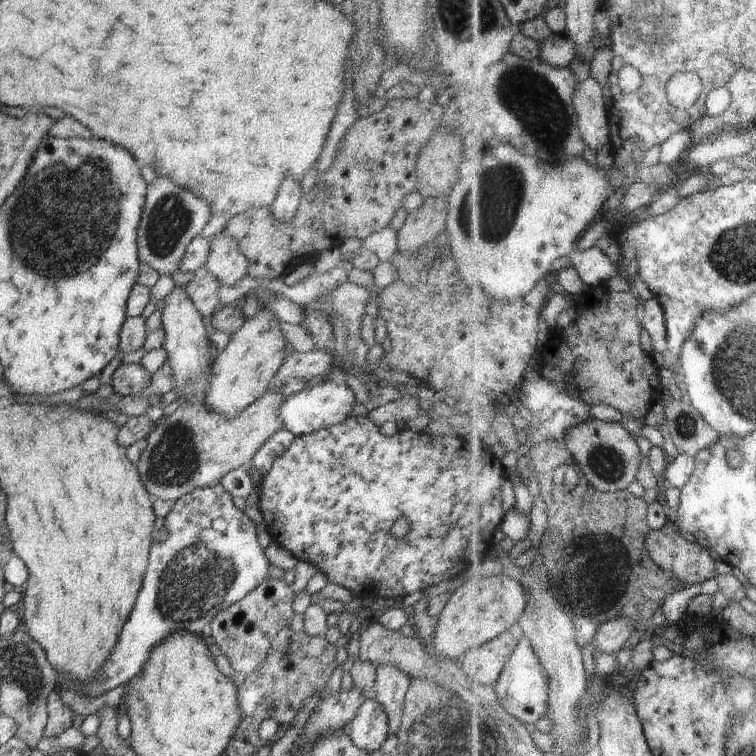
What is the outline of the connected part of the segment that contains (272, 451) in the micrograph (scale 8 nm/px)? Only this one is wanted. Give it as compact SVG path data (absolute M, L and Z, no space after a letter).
M282 429L280 432L276 432L274 436L270 436L270 438L262 444L260 450L254 455L254 458L250 460L249 465L253 473L259 475L259 479L257 479L258 481L254 485L254 493L256 492L257 495L260 494L262 478L270 472L274 460L284 454L284 450L292 444L292 440L295 438L296 436L288 429Z

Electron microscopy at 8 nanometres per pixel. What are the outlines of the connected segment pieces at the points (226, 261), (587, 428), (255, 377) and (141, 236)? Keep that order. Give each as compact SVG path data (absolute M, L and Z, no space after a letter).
M222 232L209 238L206 270L220 285L236 286L248 274L248 260L241 253L234 238Z
M590 418L588 422L580 422L566 434L567 448L576 456L576 464L596 488L602 492L620 492L626 490L636 480L644 455L636 438L624 427L623 423L606 422Z
M261 307L256 317L247 318L244 326L231 336L228 346L220 354L215 354L203 406L226 420L240 416L242 410L268 391L270 380L276 376L286 356L286 344L287 338L282 333L278 318Z
M156 176L148 184L144 210L138 225L137 246L140 261L150 264L160 276L172 276L174 271L180 270L180 262L188 244L202 234L212 217L210 206L202 198L194 196L186 188L172 184L168 178Z

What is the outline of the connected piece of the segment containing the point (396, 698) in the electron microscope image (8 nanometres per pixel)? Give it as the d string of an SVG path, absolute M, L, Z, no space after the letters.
M394 664L376 666L375 676L374 699L382 705L387 716L390 736L396 735L402 722L405 696L410 686L409 677Z

